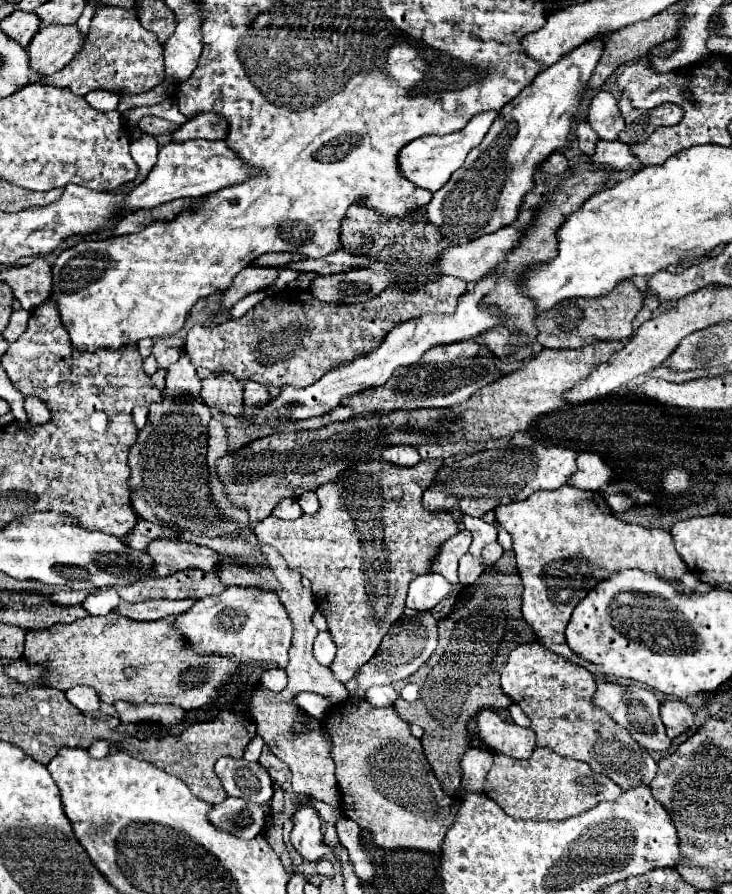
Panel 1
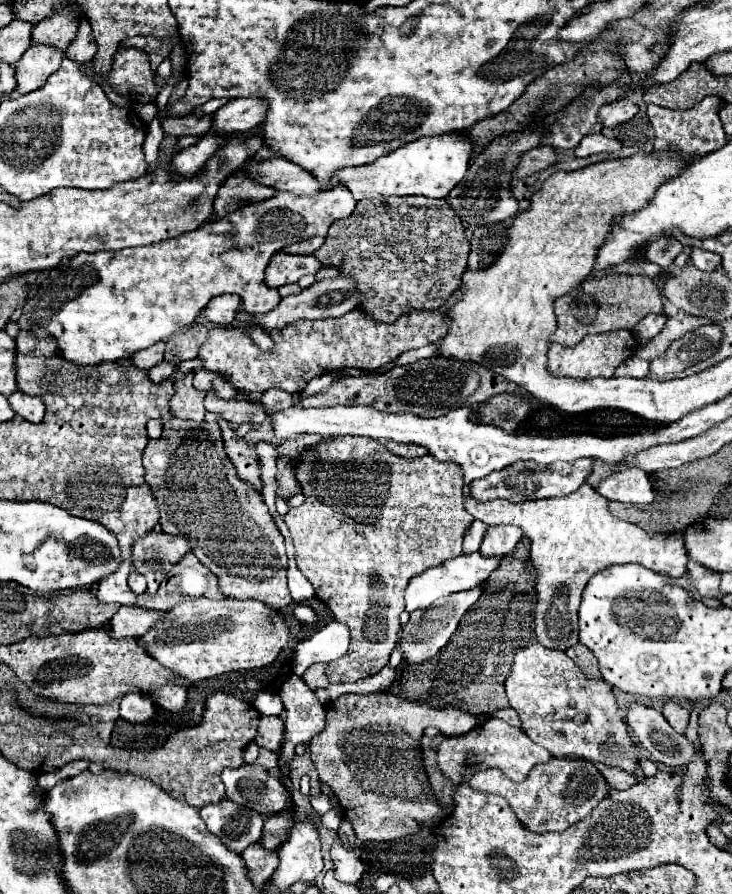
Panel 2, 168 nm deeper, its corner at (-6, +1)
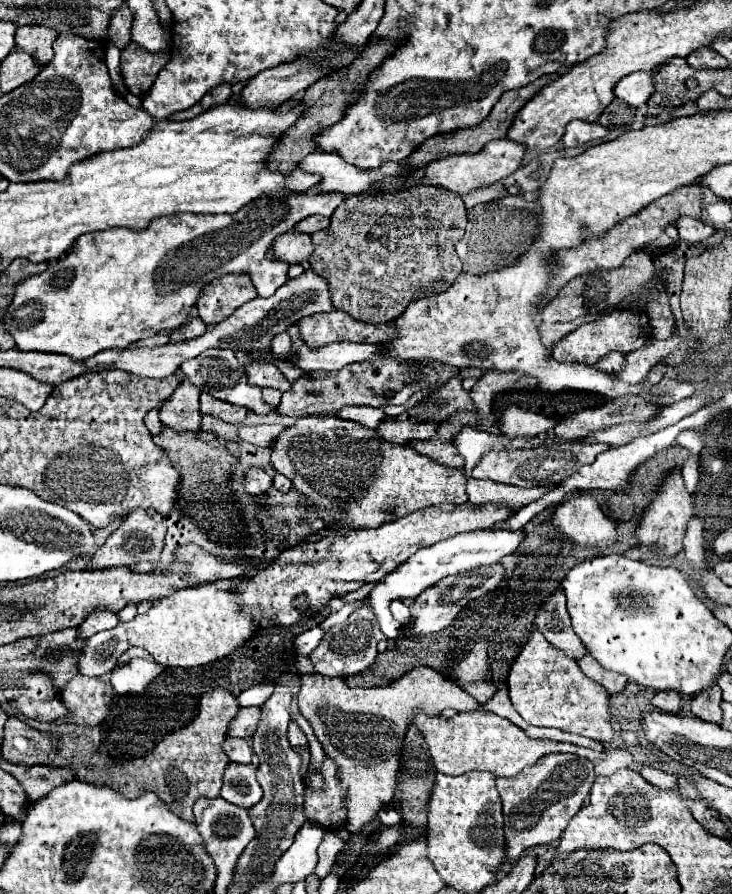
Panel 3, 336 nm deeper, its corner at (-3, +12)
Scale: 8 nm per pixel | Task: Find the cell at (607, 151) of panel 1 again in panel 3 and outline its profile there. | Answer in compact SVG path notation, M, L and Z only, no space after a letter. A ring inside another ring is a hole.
M571 121L567 125L567 131L563 135L563 145L565 147L575 147L575 145L583 145L591 139L599 139L605 137L609 133L609 129L605 129L599 123L585 123L585 121Z

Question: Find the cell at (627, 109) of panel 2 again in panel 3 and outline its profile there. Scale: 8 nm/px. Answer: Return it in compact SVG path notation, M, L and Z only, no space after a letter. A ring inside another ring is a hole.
M639 71L623 77L613 89L615 97L629 103L631 107L639 107L653 93L651 77L653 77L653 71Z

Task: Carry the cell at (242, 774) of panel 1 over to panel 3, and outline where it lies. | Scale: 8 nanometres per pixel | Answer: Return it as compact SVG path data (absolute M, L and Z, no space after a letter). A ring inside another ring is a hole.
M229 763L223 775L221 797L245 809L253 807L263 797L263 789L255 779L255 773L257 773L257 767L251 763L249 765Z

